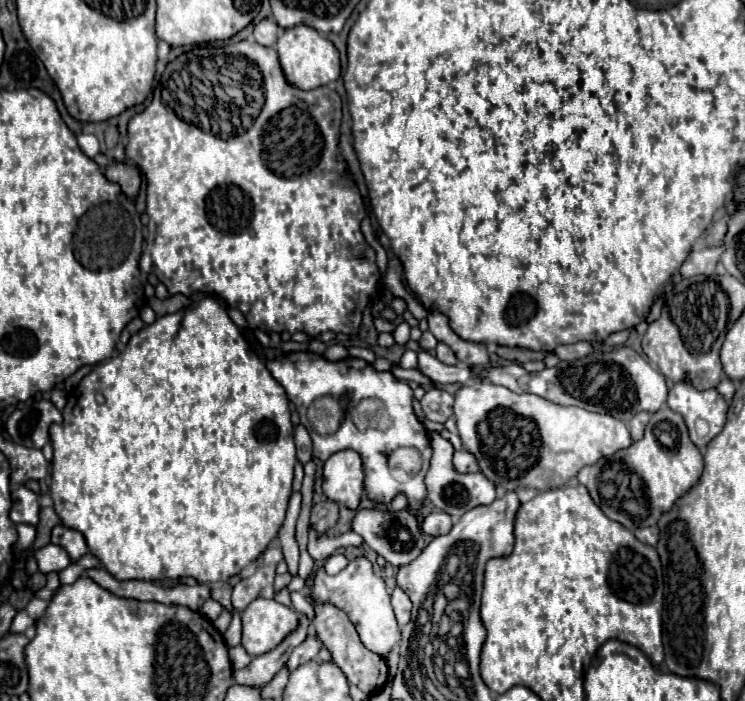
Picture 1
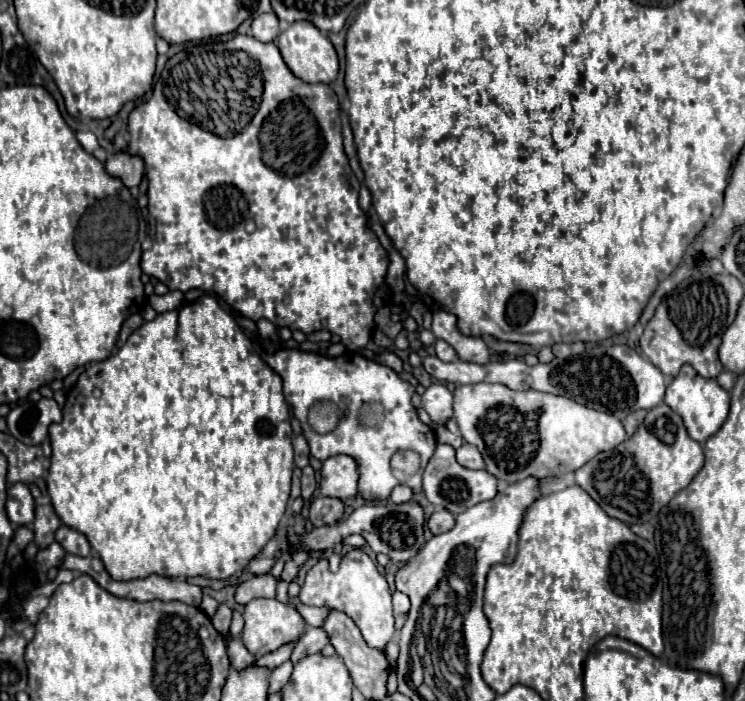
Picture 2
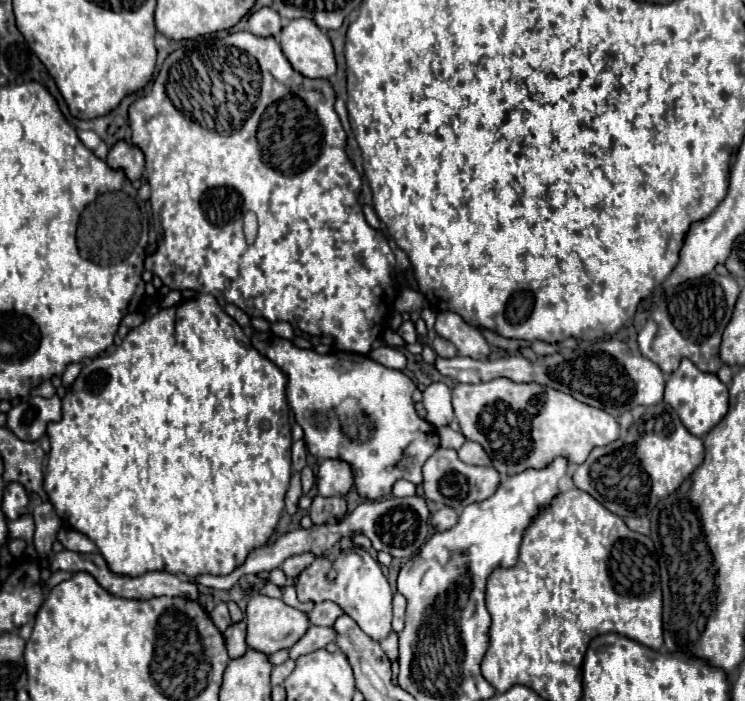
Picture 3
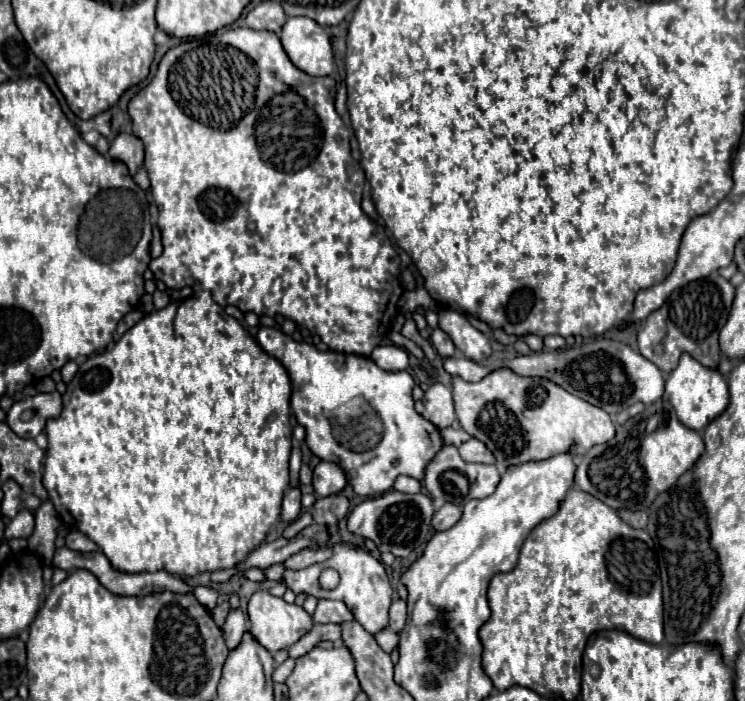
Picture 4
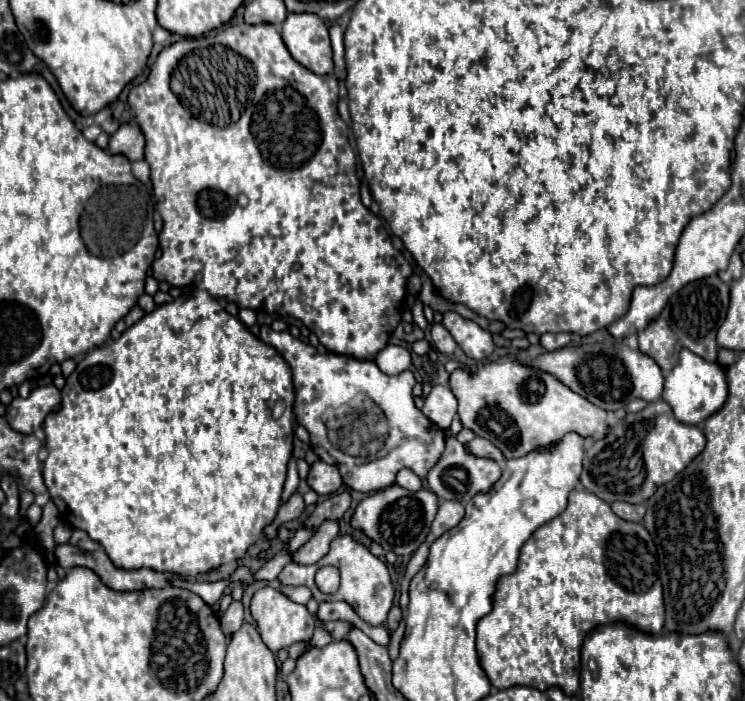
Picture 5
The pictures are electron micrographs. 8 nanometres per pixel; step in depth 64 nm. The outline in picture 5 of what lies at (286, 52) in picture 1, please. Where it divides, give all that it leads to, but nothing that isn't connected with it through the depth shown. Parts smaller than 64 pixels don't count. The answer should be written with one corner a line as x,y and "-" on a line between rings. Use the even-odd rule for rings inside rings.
290,12
282,24
282,38
290,54
314,74
332,74
332,46
328,26
312,12

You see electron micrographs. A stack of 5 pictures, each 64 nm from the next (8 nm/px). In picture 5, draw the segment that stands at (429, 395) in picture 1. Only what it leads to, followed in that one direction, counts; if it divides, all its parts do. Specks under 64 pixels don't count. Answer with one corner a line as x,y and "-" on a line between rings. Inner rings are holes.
434,386
430,396
424,400
424,416
428,416
428,420
432,420
434,424
438,424
442,430
446,430
452,422
452,418
456,416
456,398
452,394
450,388
446,386

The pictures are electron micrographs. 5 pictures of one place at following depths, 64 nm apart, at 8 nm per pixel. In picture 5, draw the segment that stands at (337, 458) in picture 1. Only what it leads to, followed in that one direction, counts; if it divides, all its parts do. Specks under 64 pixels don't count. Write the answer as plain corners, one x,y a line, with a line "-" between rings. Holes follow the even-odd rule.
318,460
310,466
306,482
316,494
328,496
328,494
334,494
342,486
342,476
340,476
336,466

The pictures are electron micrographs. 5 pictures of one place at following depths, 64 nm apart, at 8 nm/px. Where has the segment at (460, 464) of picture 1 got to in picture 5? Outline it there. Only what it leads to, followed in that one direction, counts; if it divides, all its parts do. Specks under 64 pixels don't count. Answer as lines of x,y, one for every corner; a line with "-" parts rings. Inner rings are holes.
476,436
470,444
468,444
468,450
476,456
484,456
484,458
492,458
496,462
504,462
504,456
500,452
500,448
496,448
490,440
484,440
480,436

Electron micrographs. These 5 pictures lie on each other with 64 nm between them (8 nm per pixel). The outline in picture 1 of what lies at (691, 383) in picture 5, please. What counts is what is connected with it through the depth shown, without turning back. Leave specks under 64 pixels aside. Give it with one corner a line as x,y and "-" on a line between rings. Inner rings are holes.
690,380
676,382
668,390
668,406
684,416
684,422
690,432
690,440
698,448
706,448
708,440
724,428
728,402
716,388
698,390

